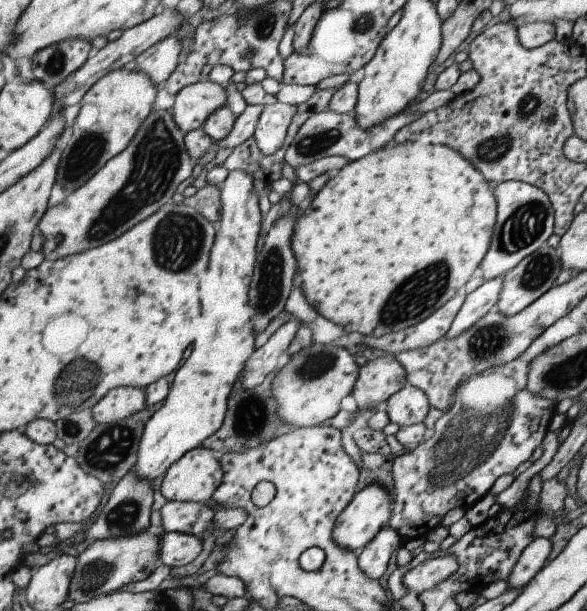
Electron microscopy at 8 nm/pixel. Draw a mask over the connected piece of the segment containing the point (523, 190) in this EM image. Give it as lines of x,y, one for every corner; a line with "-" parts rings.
502,181
492,187
496,215
490,243
479,263
484,280
492,279
516,267
524,257
536,251
553,234
554,211
546,194
524,181

